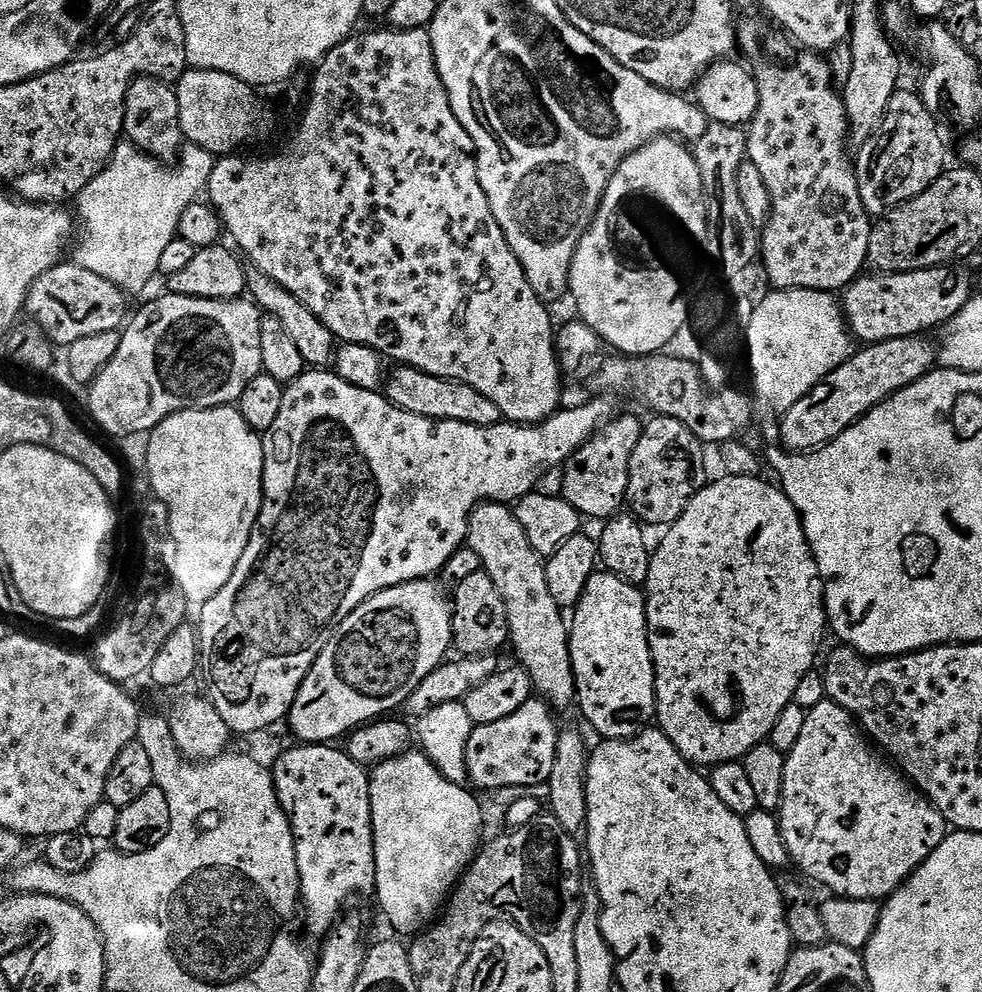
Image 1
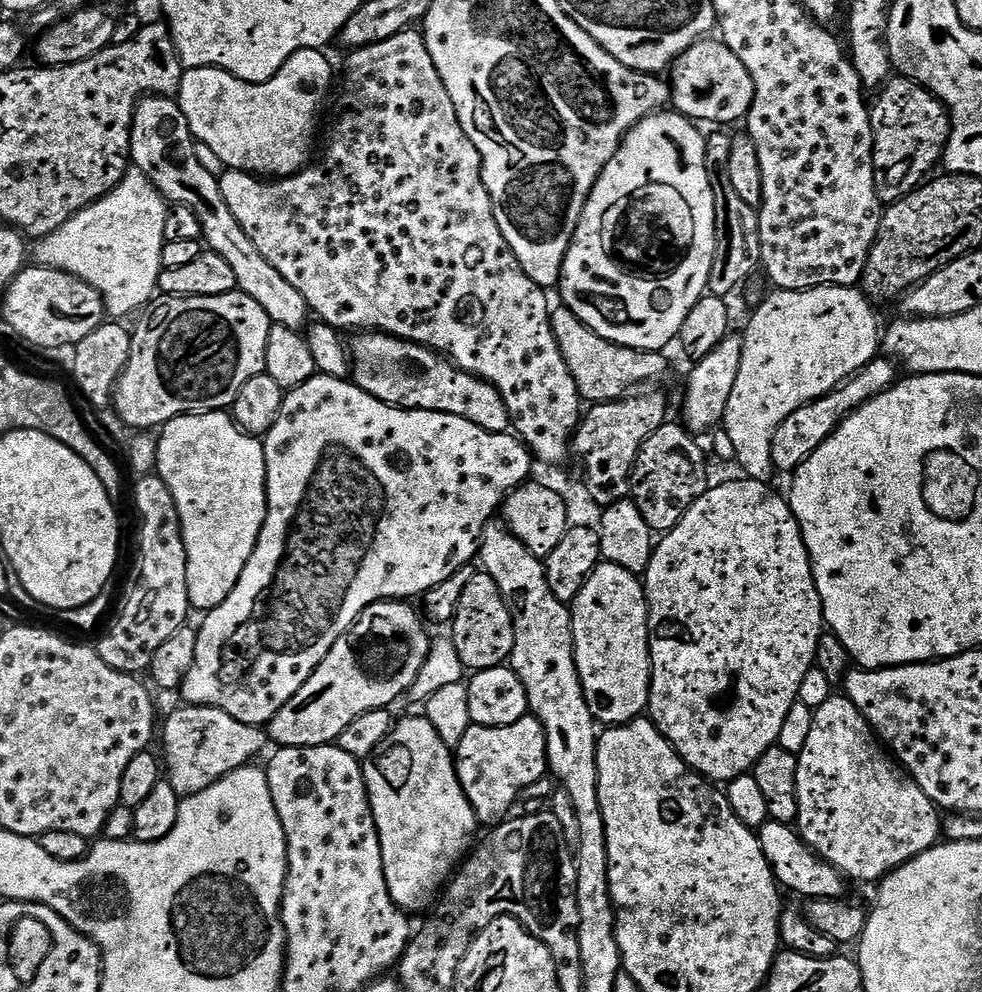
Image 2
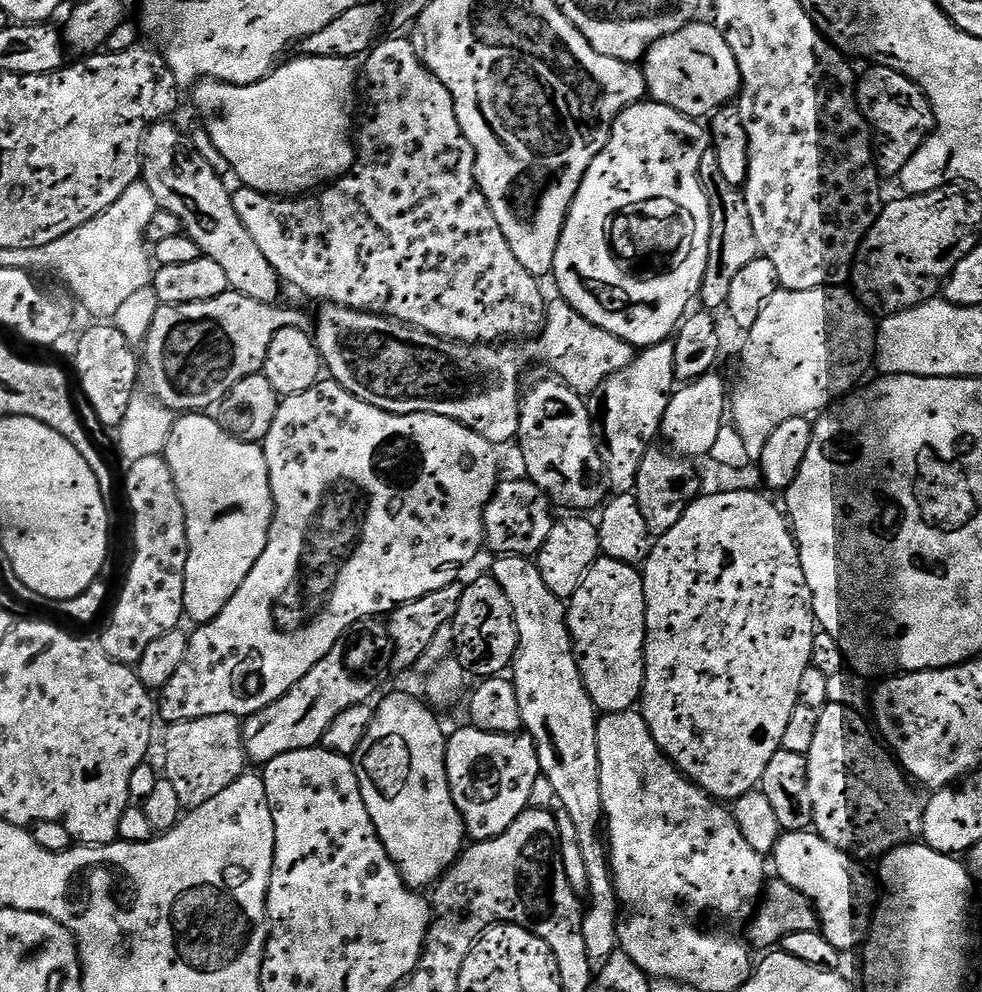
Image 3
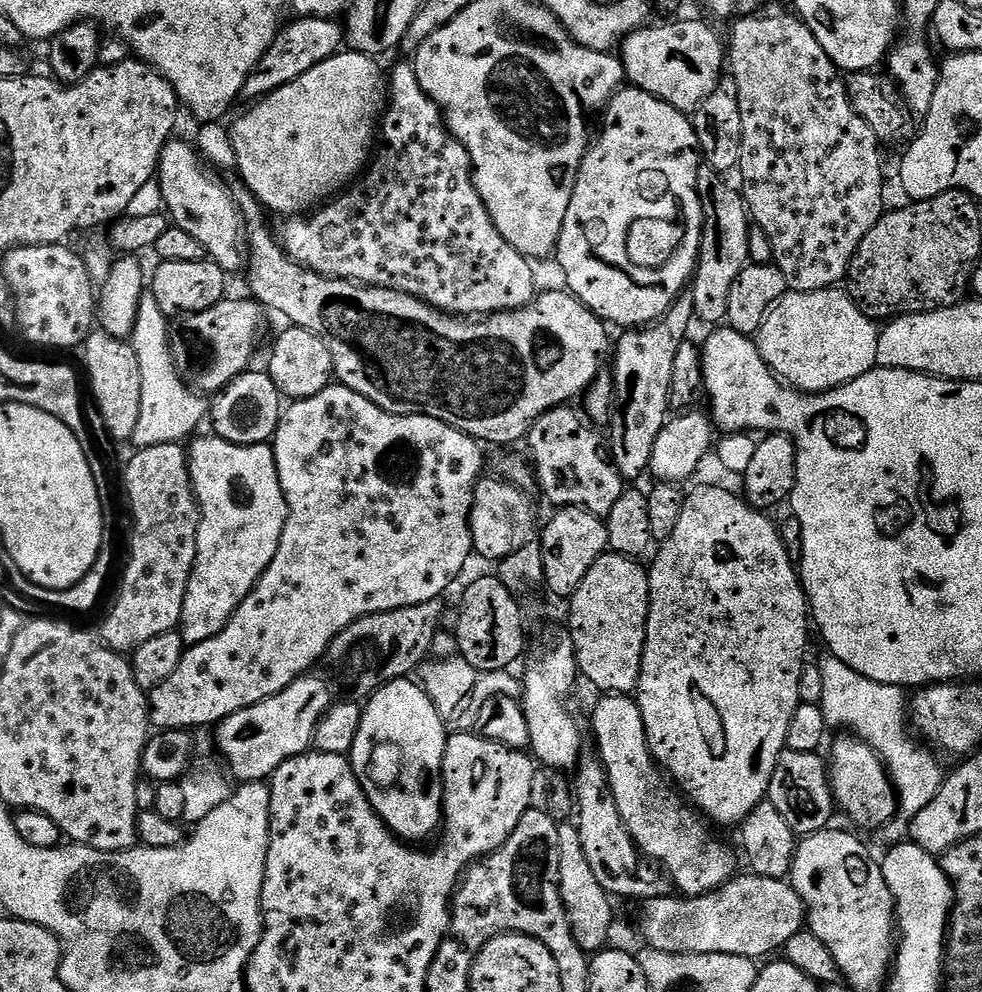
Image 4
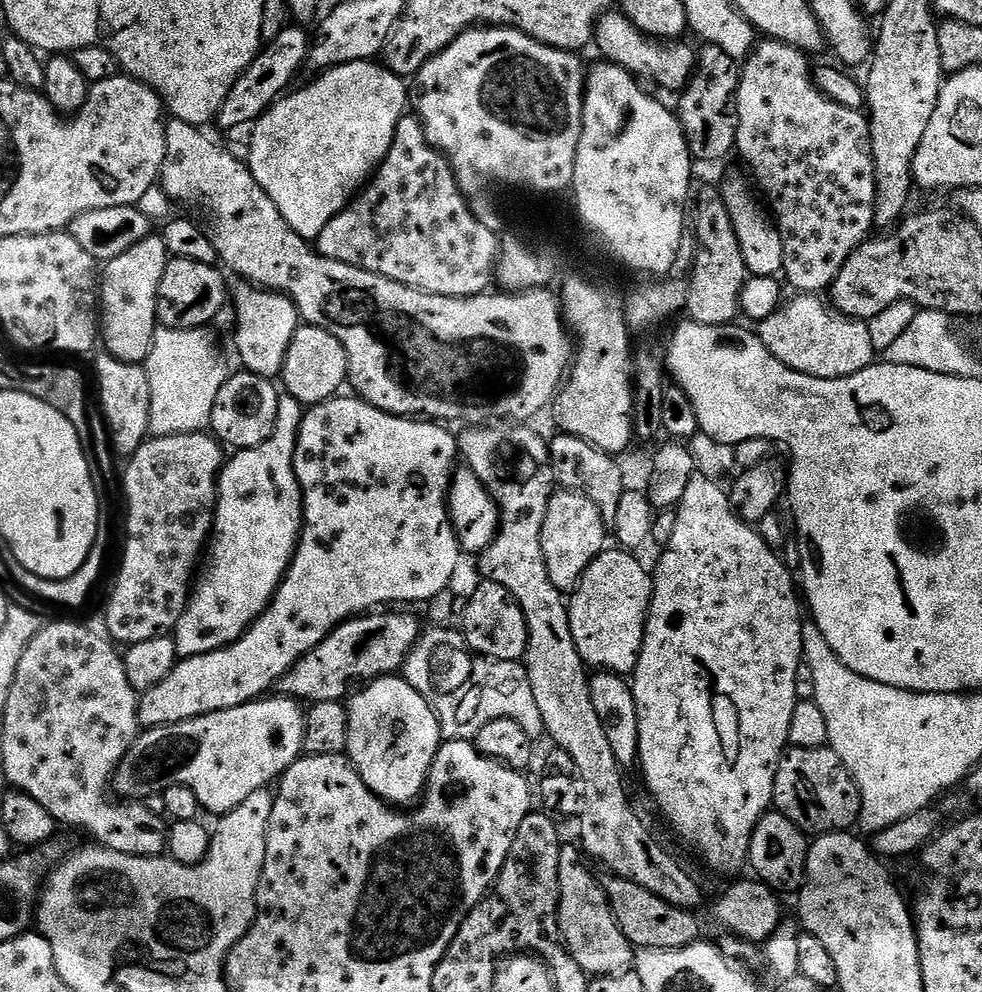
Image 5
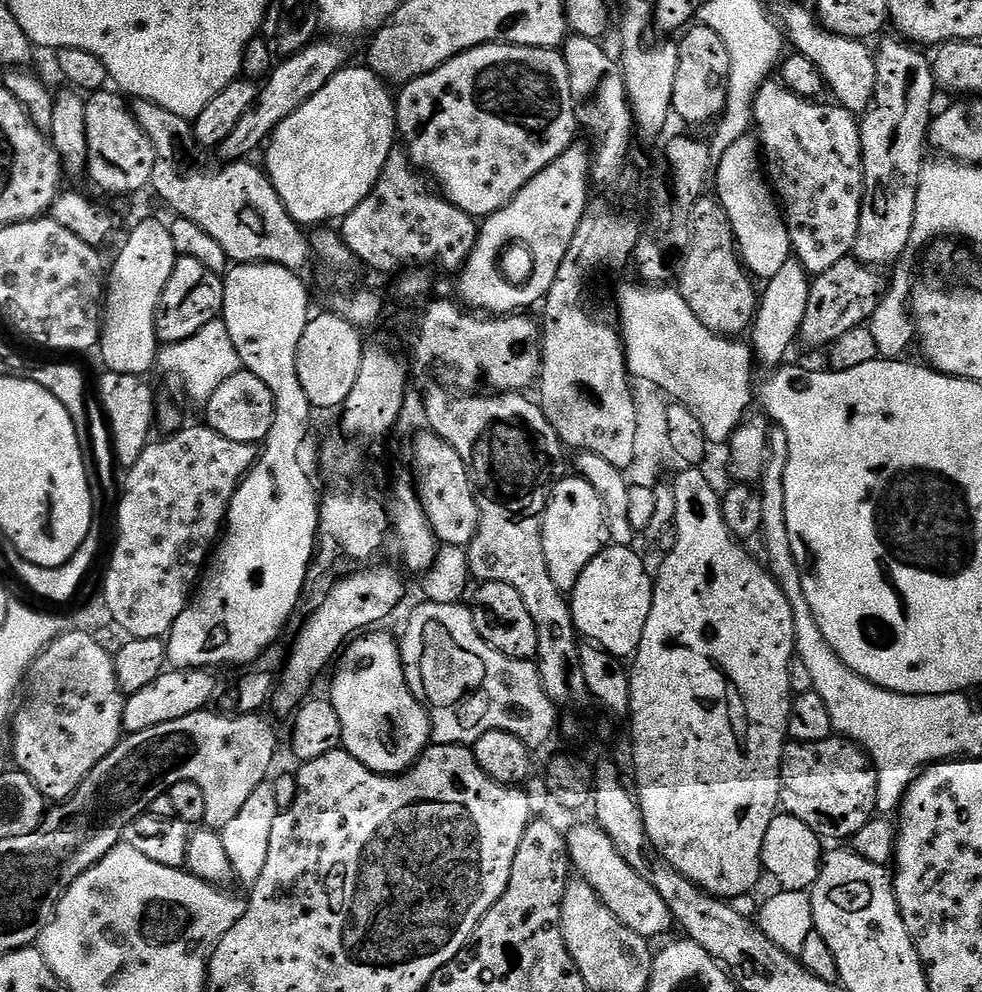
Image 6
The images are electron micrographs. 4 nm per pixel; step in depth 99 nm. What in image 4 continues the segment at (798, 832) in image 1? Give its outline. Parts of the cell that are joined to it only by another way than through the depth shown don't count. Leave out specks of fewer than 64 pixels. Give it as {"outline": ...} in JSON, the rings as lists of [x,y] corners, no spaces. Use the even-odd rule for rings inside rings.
{"outline":[[[840,734],[836,741],[833,739],[832,760],[830,756],[830,779],[832,781],[832,795],[841,813],[845,812],[860,828],[875,830],[882,824],[888,823],[897,815],[896,790],[892,786],[892,779],[880,755],[864,740],[851,734]]]}

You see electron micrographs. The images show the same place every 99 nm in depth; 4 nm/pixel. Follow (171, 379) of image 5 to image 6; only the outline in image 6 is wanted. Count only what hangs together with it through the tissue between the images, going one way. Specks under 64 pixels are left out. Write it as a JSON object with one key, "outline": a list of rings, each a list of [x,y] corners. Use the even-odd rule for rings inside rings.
{"outline":[[[223,319],[212,320],[198,334],[186,338],[177,344],[166,344],[158,352],[158,368],[168,376],[177,376],[184,392],[192,400],[206,402],[235,372],[241,371],[238,350],[234,350],[234,342],[230,342],[230,334],[226,330]]]}

